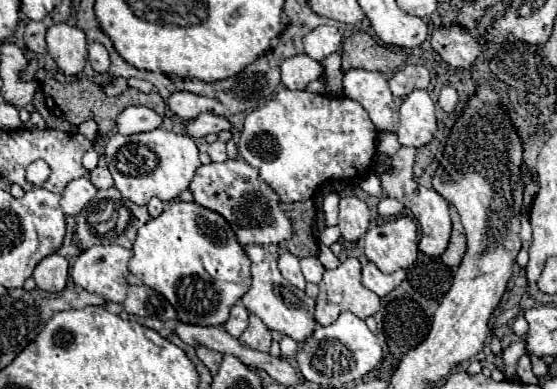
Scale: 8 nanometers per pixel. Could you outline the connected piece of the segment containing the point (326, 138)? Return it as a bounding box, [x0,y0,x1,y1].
[237,88,377,202]

